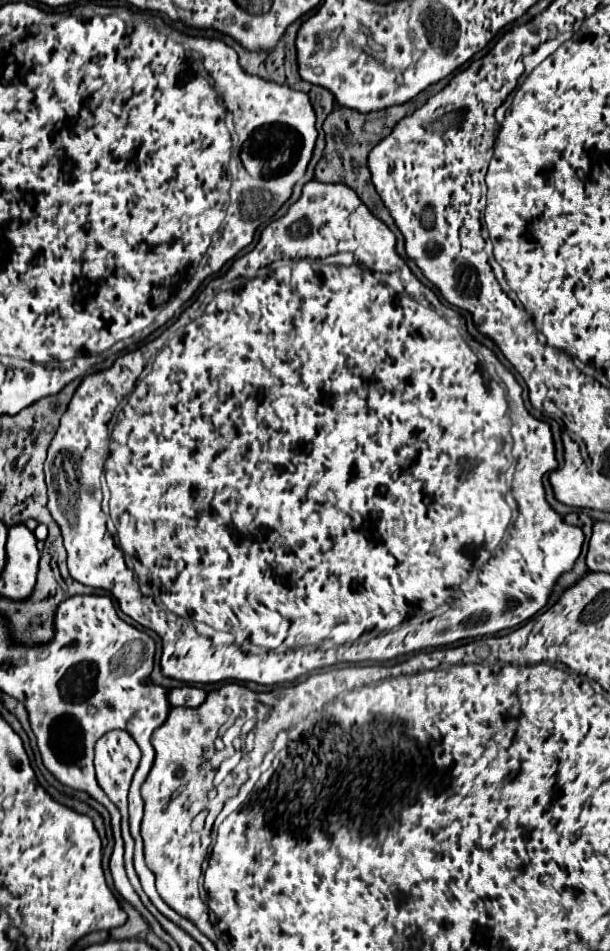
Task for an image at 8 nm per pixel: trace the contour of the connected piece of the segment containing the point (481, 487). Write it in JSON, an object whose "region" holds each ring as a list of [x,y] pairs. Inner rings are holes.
{"region":[[[311,180],[311,182],[307,182],[307,184],[305,184],[305,186],[303,186],[303,192],[301,192],[301,198],[299,198],[299,200],[297,200],[297,202],[293,202],[293,204],[291,204],[291,206],[289,206],[289,210],[287,210],[287,214],[285,214],[285,216],[283,216],[283,218],[279,218],[279,220],[273,220],[273,222],[271,222],[271,224],[267,224],[267,226],[265,226],[265,230],[263,230],[263,232],[261,232],[261,238],[259,238],[259,242],[257,242],[257,246],[255,246],[255,250],[251,250],[251,252],[249,252],[249,254],[245,254],[245,256],[241,256],[241,258],[237,258],[237,260],[235,260],[235,262],[233,262],[233,266],[231,266],[231,268],[229,268],[229,272],[227,272],[227,274],[225,274],[225,276],[223,276],[223,280],[227,280],[227,282],[231,282],[231,280],[235,280],[235,282],[233,282],[233,284],[235,284],[235,286],[233,286],[233,288],[229,288],[229,290],[219,290],[219,292],[215,292],[215,294],[213,294],[213,298],[211,298],[211,300],[209,300],[209,302],[207,302],[207,306],[205,306],[205,308],[203,308],[203,312],[201,312],[201,314],[199,314],[199,316],[195,316],[195,318],[189,318],[189,316],[185,316],[185,314],[183,314],[183,316],[181,316],[181,318],[187,318],[187,320],[189,320],[189,322],[187,322],[187,324],[183,324],[183,322],[181,322],[181,318],[179,318],[179,320],[177,320],[177,324],[175,324],[175,330],[177,330],[177,332],[175,332],[175,330],[173,330],[173,332],[167,332],[167,334],[163,334],[163,348],[161,348],[161,336],[159,336],[159,340],[155,340],[155,342],[151,342],[151,344],[145,344],[145,346],[141,346],[141,348],[137,348],[137,350],[133,350],[133,352],[129,352],[129,354],[127,354],[127,356],[121,356],[121,358],[117,358],[117,360],[115,360],[115,364],[113,364],[113,366],[111,366],[111,368],[107,368],[107,370],[99,370],[99,372],[93,372],[93,374],[89,374],[89,376],[87,376],[87,378],[83,378],[83,380],[81,380],[81,384],[79,384],[79,388],[77,388],[77,390],[75,390],[75,394],[73,394],[73,398],[71,398],[71,402],[69,402],[69,406],[67,406],[67,410],[65,410],[65,414],[63,414],[63,418],[61,418],[61,424],[59,424],[59,428],[57,428],[57,434],[55,434],[55,436],[53,436],[53,440],[51,440],[51,446],[49,446],[49,454],[47,454],[47,458],[46,458],[46,460],[45,460],[45,482],[47,482],[47,494],[49,494],[49,512],[51,512],[51,516],[53,516],[53,520],[55,520],[55,522],[57,522],[57,524],[59,524],[59,528],[61,528],[61,534],[63,534],[63,544],[65,544],[65,550],[67,550],[67,566],[69,566],[69,572],[71,572],[71,576],[73,576],[73,578],[75,578],[75,580],[77,580],[77,582],[81,582],[81,584],[85,584],[85,586],[91,586],[91,588],[103,588],[103,590],[109,590],[109,592],[111,592],[111,594],[113,594],[113,596],[115,596],[115,598],[117,598],[117,600],[119,600],[119,604],[121,604],[121,610],[123,610],[123,612],[125,612],[125,614],[127,614],[127,616],[131,616],[131,618],[133,618],[133,620],[135,620],[135,622],[139,622],[139,624],[143,624],[143,626],[145,626],[145,628],[151,628],[151,630],[155,630],[155,632],[157,632],[157,634],[159,634],[159,636],[161,636],[161,640],[163,640],[163,658],[161,658],[161,666],[163,666],[163,668],[161,668],[161,670],[163,670],[163,674],[165,674],[165,676],[169,676],[169,678],[175,678],[175,680],[181,680],[181,682],[189,682],[189,684],[209,684],[209,682],[221,682],[221,680],[247,680],[247,682],[257,682],[257,684],[265,684],[265,686],[273,686],[273,684],[283,684],[283,682],[293,682],[293,680],[297,680],[297,678],[299,678],[299,676],[305,676],[305,674],[309,674],[309,672],[311,672],[311,670],[317,670],[317,668],[325,668],[325,666],[333,666],[333,664],[337,664],[337,662],[351,662],[351,664],[357,664],[357,662],[365,662],[365,660],[369,660],[369,662],[385,662],[385,660],[393,660],[393,658],[397,658],[397,656],[405,656],[405,654],[411,654],[411,652],[419,652],[419,650],[423,650],[423,648],[433,648],[433,646],[435,646],[435,648],[439,648],[439,646],[447,646],[447,644],[453,644],[453,642],[459,642],[459,640],[465,640],[465,638],[477,638],[477,636],[489,636],[489,634],[495,634],[495,632],[499,632],[499,630],[503,630],[503,628],[513,628],[513,626],[517,626],[517,624],[521,624],[521,622],[525,622],[525,620],[529,620],[529,618],[531,618],[531,616],[533,616],[533,614],[537,614],[537,612],[539,612],[539,610],[541,610],[541,608],[543,608],[543,606],[545,606],[545,604],[547,604],[547,598],[549,598],[549,596],[551,596],[551,592],[553,592],[553,586],[555,586],[555,582],[557,582],[557,578],[559,578],[559,576],[561,576],[561,574],[563,574],[563,572],[569,572],[569,570],[573,570],[573,564],[575,564],[575,560],[577,560],[577,558],[579,558],[579,554],[581,554],[581,548],[583,548],[583,540],[585,540],[585,536],[583,536],[583,530],[581,530],[581,528],[577,528],[577,526],[571,526],[571,524],[567,524],[567,522],[565,522],[565,520],[563,520],[563,518],[561,518],[561,516],[559,516],[559,514],[557,514],[557,512],[555,512],[555,510],[553,510],[553,508],[551,508],[551,506],[549,506],[549,502],[547,502],[547,496],[545,496],[545,486],[543,486],[543,476],[545,476],[545,472],[551,472],[551,470],[555,470],[555,468],[557,468],[557,458],[555,458],[555,444],[553,444],[553,432],[551,432],[551,426],[549,426],[549,424],[547,424],[547,422],[543,422],[543,420],[537,420],[537,418],[533,418],[533,416],[531,416],[531,414],[529,414],[529,412],[527,412],[527,410],[525,410],[525,406],[523,406],[523,398],[521,398],[521,392],[523,392],[523,388],[521,388],[521,386],[519,386],[519,384],[517,384],[517,380],[515,380],[515,378],[513,378],[513,376],[501,376],[501,380],[503,380],[503,382],[505,382],[505,386],[504,386],[504,385],[503,385],[503,384],[502,384],[502,382],[501,382],[501,380],[498,380],[498,379],[495,379],[495,378],[494,378],[494,377],[493,377],[493,376],[492,376],[492,375],[490,375],[490,374],[489,374],[489,373],[488,373],[488,372],[487,372],[487,371],[486,371],[486,370],[485,370],[485,369],[483,369],[483,368],[482,368],[482,367],[481,367],[481,366],[479,366],[479,358],[478,358],[478,357],[494,357],[494,356],[496,356],[496,355],[495,355],[495,354],[494,354],[494,353],[493,353],[493,352],[492,352],[492,351],[491,351],[491,350],[490,350],[490,349],[488,349],[488,348],[487,348],[487,347],[485,347],[485,346],[484,346],[484,345],[482,345],[482,344],[480,344],[480,343],[479,343],[479,342],[477,342],[477,341],[476,341],[476,340],[474,340],[474,339],[473,339],[473,337],[472,337],[472,336],[471,336],[471,335],[470,335],[470,334],[469,334],[469,333],[468,333],[468,330],[467,330],[467,326],[466,326],[466,322],[465,322],[465,319],[463,319],[463,317],[462,317],[462,316],[460,316],[460,314],[459,314],[459,313],[458,313],[458,312],[457,312],[457,311],[456,311],[456,310],[455,310],[455,309],[453,309],[453,308],[451,308],[451,307],[447,307],[447,306],[445,306],[445,305],[443,305],[443,304],[442,304],[442,303],[441,303],[441,302],[440,302],[440,300],[439,300],[439,298],[438,298],[438,297],[437,297],[437,295],[436,295],[436,294],[435,294],[435,293],[433,293],[433,292],[434,292],[434,291],[433,291],[433,290],[431,290],[431,289],[430,289],[430,288],[428,288],[428,287],[427,287],[427,286],[424,286],[424,284],[423,284],[423,283],[421,283],[421,282],[420,282],[420,281],[419,281],[419,280],[418,280],[418,279],[417,279],[417,278],[416,278],[416,276],[415,276],[415,275],[414,275],[414,274],[413,274],[413,272],[411,272],[411,269],[410,269],[410,268],[409,268],[409,266],[408,266],[408,265],[407,265],[407,264],[405,264],[405,260],[403,260],[403,258],[401,258],[401,256],[399,256],[399,254],[397,254],[397,250],[395,250],[395,234],[393,234],[393,230],[391,230],[391,228],[389,228],[389,226],[387,226],[387,224],[385,224],[385,222],[383,222],[383,220],[379,220],[379,218],[375,218],[375,216],[373,216],[373,214],[371,214],[371,212],[369,212],[369,208],[367,208],[367,206],[365,206],[365,204],[363,204],[363,202],[361,202],[361,200],[359,200],[359,196],[357,196],[357,194],[355,194],[355,192],[353,192],[353,190],[351,190],[351,188],[349,188],[349,186],[347,186],[347,184],[341,184],[341,182],[339,182],[339,184],[327,184],[327,182],[319,182],[319,180]],[[349,252],[353,252],[353,254],[355,254],[355,258],[357,258],[357,260],[359,260],[359,264],[365,264],[365,266],[367,266],[367,268],[371,268],[371,270],[375,270],[375,272],[389,272],[389,273],[387,273],[387,274],[382,274],[382,273],[375,273],[375,272],[372,272],[372,271],[371,271],[371,270],[363,270],[363,268],[361,268],[361,266],[351,266],[351,265],[357,265],[357,264],[356,264],[356,262],[355,262],[355,258],[354,258],[354,255],[353,255],[353,254],[352,254],[352,253],[349,253]],[[325,256],[329,256],[329,265],[332,265],[332,264],[339,264],[339,265],[343,265],[343,266],[327,266],[327,274],[325,274],[325,272],[321,272],[321,270],[317,270],[317,272],[315,272],[315,268],[313,268],[313,264],[314,264],[314,261],[313,261],[313,260],[311,260],[311,259],[309,259],[309,258],[325,258]],[[285,258],[293,258],[293,262],[291,262],[291,260],[289,260],[289,262],[287,262],[287,264],[283,264],[283,266],[269,266],[269,264],[273,264],[273,262],[275,262],[275,260],[285,260]],[[151,356],[153,356],[153,364],[151,364],[151,372],[149,372],[149,374],[147,374],[147,376],[145,376],[145,378],[143,378],[143,380],[141,380],[141,382],[137,382],[137,384],[135,384],[135,380],[137,380],[137,378],[139,378],[139,374],[141,374],[141,370],[143,370],[143,366],[145,366],[145,364],[147,364],[147,362],[149,362],[149,360],[151,360]],[[127,396],[129,396],[129,402],[127,402],[127,406],[125,406],[125,408],[123,408],[123,410],[121,410],[121,412],[119,412],[119,414],[117,414],[117,422],[115,422],[115,426],[113,426],[113,430],[111,430],[111,442],[109,442],[109,426],[107,426],[107,424],[109,424],[109,420],[111,420],[111,416],[113,416],[113,412],[115,412],[115,408],[117,408],[117,406],[119,406],[119,402],[121,402],[121,400],[123,400],[123,398],[127,398]],[[511,420],[513,420],[513,424],[519,424],[519,428],[521,428],[521,432],[523,432],[523,438],[522,438],[522,437],[520,437],[520,440],[519,440],[519,439],[518,439],[518,438],[517,438],[517,437],[516,437],[516,438],[515,438],[515,440],[514,440],[514,441],[513,441],[513,438],[511,438],[511,444],[513,444],[513,447],[512,447],[512,456],[511,456],[511,444],[509,444],[509,432],[511,432],[511,427],[512,427],[512,422],[511,422]],[[513,458],[514,458],[514,461],[515,461],[515,462],[516,462],[516,465],[517,465],[517,470],[515,470],[515,478],[513,478],[513,472],[512,472],[512,471],[510,471],[510,469],[511,469],[511,467],[512,467],[512,465],[513,465],[513,463],[511,463],[511,462],[513,462]],[[109,521],[111,521],[111,522],[112,522],[112,523],[113,523],[113,524],[114,524],[114,525],[115,525],[115,530],[116,530],[116,531],[115,531],[115,532],[114,532],[114,533],[113,533],[113,534],[109,534],[109,530],[107,530],[107,522],[109,522]],[[125,554],[127,554],[127,556],[133,556],[133,562],[135,562],[135,564],[133,564],[133,570],[131,570],[131,566],[127,566],[127,562],[125,562]],[[135,574],[137,574],[137,580],[139,580],[139,582],[143,582],[143,584],[149,584],[149,588],[151,588],[151,592],[153,592],[153,595],[152,595],[152,596],[151,596],[151,598],[149,598],[149,596],[145,596],[145,594],[141,594],[141,590],[139,590],[139,584],[137,584],[137,580],[135,580]],[[359,600],[381,600],[381,602],[377,602],[377,608],[373,608],[373,606],[369,606],[369,608],[367,608],[367,606],[359,606],[359,604],[363,604],[363,602],[359,602]],[[187,618],[193,618],[193,620],[197,620],[197,622],[205,622],[205,624],[207,624],[207,626],[211,626],[211,628],[213,628],[213,630],[219,630],[219,632],[229,632],[229,634],[233,634],[233,636],[235,636],[235,642],[233,642],[233,644],[235,644],[235,646],[233,646],[233,644],[223,644],[223,646],[213,646],[213,644],[211,644],[211,638],[207,638],[207,636],[203,636],[203,634],[199,634],[199,632],[197,632],[197,630],[195,630],[195,626],[193,626],[193,622],[191,622],[191,620],[187,620]],[[245,642],[249,642],[249,644],[255,644],[255,646],[261,646],[261,648],[269,648],[269,650],[261,650],[261,652],[259,652],[259,650],[253,650],[253,648],[251,648],[251,646],[247,646],[247,644],[245,644]],[[287,650],[289,650],[289,652],[293,652],[293,650],[307,650],[307,654],[287,654]]]}

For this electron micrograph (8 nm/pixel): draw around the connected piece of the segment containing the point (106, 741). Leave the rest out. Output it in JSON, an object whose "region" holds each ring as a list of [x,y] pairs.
{"region":[[[123,730],[103,734],[95,744],[95,772],[99,786],[127,816],[127,790],[137,770],[141,750],[133,736]]]}

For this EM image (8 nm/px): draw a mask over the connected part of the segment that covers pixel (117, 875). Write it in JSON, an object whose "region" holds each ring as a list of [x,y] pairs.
{"region":[[[111,866],[111,874],[113,874],[113,882],[115,882],[117,892],[119,892],[127,902],[131,902],[135,908],[139,908],[139,906],[141,906],[141,900],[139,900],[139,896],[135,894],[135,890],[131,888],[131,884],[129,884],[129,880],[127,880],[127,876],[125,876],[123,866],[121,866],[121,870],[119,870],[119,866],[115,866],[115,870],[113,870],[113,866]]]}

